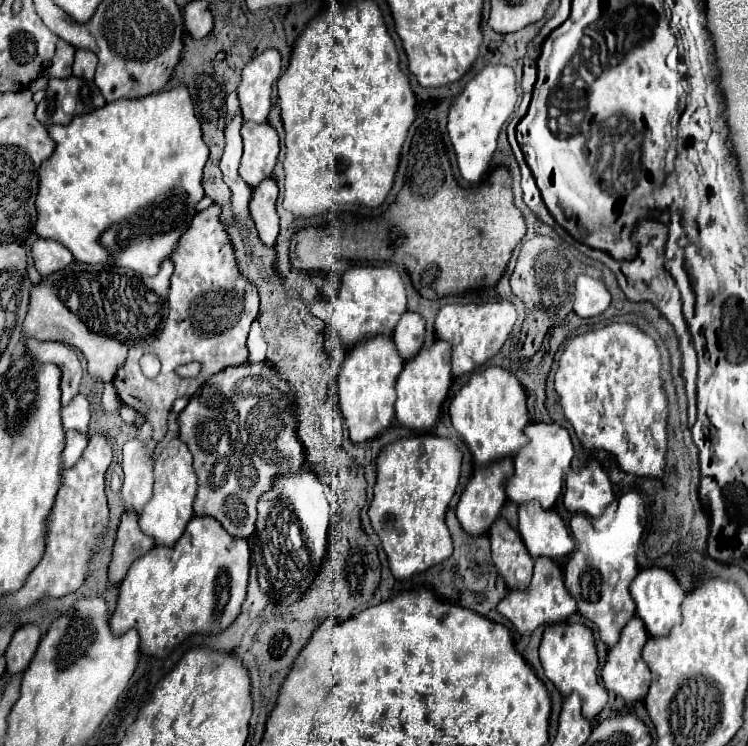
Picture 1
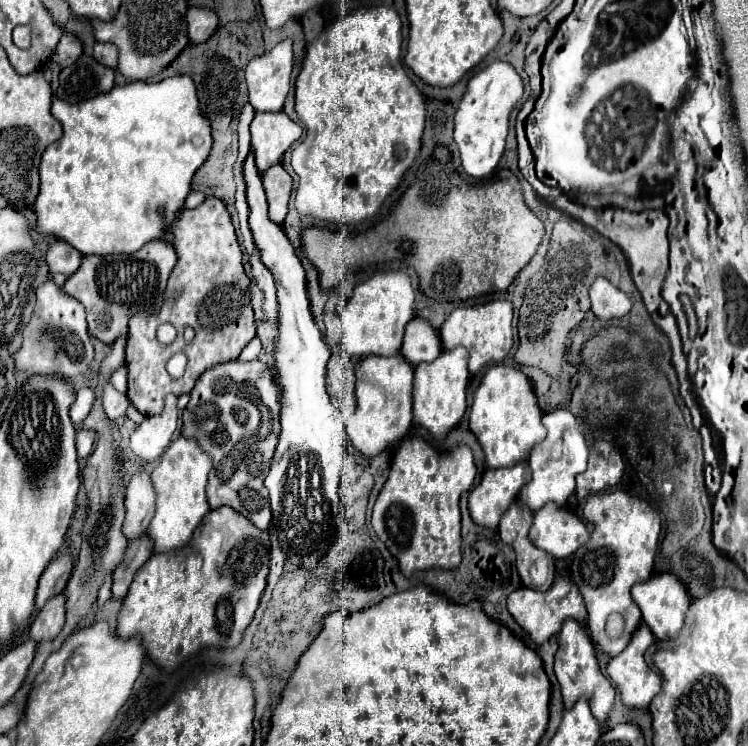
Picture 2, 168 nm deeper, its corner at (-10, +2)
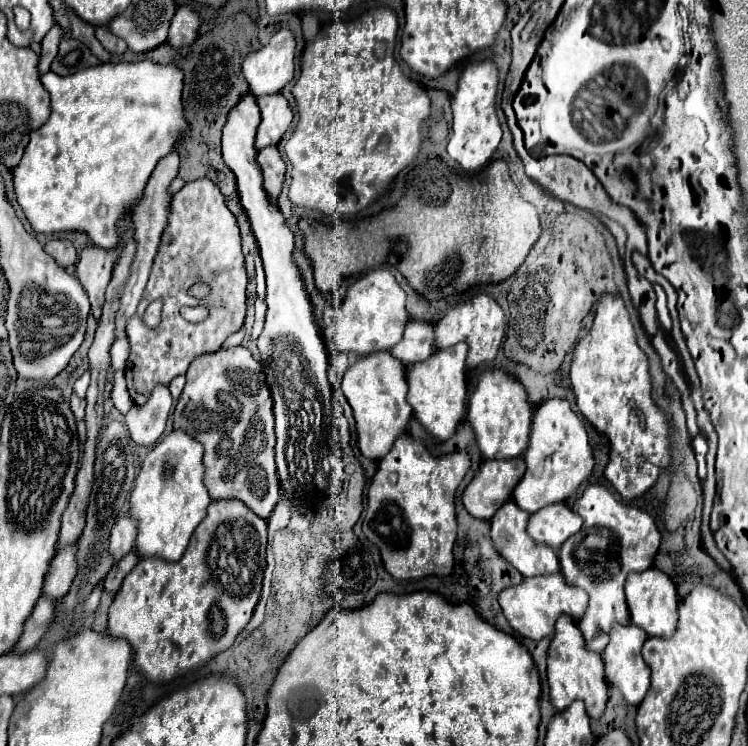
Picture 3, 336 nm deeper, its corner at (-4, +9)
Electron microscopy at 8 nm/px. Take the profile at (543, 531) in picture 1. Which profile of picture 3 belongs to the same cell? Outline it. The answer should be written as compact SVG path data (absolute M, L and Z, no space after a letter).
M553 503L529 517L527 533L533 541L557 549L581 529L581 523L581 517L565 503Z

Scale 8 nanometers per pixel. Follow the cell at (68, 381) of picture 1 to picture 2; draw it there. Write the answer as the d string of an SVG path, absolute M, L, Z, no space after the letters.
M51 280L35 290L37 304L33 308L31 320L23 330L21 350L15 354L17 370L27 370L31 374L61 374L65 378L81 376L89 370L93 362L93 344L87 332L85 308L71 296L65 296L59 286Z

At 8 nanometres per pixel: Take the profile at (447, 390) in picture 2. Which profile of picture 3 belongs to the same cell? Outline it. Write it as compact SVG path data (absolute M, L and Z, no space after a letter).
M457 343L449 349L437 349L433 357L411 365L407 369L409 395L407 401L415 411L415 417L427 429L427 433L437 441L447 441L455 435L457 425L465 417L467 411L467 381L465 381L465 357L467 345Z

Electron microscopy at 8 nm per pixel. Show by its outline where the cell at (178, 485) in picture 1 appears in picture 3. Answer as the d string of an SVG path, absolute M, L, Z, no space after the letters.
M171 431L145 457L129 497L129 515L137 519L135 551L139 557L179 561L195 527L207 513L211 497L203 485L203 445L185 431Z

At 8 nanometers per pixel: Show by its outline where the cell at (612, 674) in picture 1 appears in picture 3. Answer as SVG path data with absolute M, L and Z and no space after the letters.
M613 625L609 633L609 645L603 651L607 681L617 687L623 699L631 705L639 705L651 687L651 671L649 665L641 657L641 647L647 639L647 633L637 629L637 625Z

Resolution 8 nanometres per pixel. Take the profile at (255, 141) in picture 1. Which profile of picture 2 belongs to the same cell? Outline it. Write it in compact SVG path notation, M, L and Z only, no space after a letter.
M259 112L251 122L251 150L255 154L255 166L263 174L267 168L281 162L287 148L301 138L301 126L295 124L285 112Z

